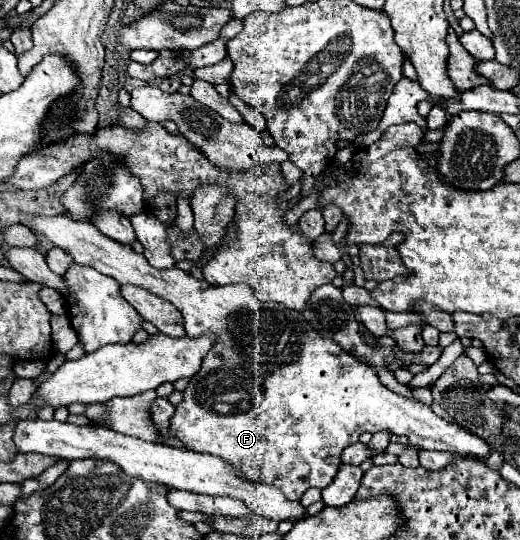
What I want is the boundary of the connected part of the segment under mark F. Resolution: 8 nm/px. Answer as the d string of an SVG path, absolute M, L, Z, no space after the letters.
M26 214L24 224L34 234L44 236L52 246L66 250L74 258L74 262L90 264L98 272L118 280L118 284L140 286L172 302L184 316L186 336L216 336L216 344L206 354L200 370L190 378L184 390L184 400L176 406L176 414L170 422L170 434L182 440L188 450L222 458L226 464L234 466L236 474L244 480L280 488L288 500L300 500L308 488L326 488L332 482L342 464L340 456L346 446L358 442L362 432L374 434L380 430L408 436L414 446L420 446L424 450L446 450L476 458L486 458L490 454L490 448L482 438L436 416L430 406L394 394L380 382L376 370L370 364L356 360L352 354L338 348L334 340L318 336L318 332L314 332L314 328L304 320L300 312L294 312L282 304L258 302L258 298L246 284L212 286L206 284L206 280L196 280L178 268L156 270L146 262L142 254L136 254L132 248L122 248L122 244L106 238L94 224L74 222L66 214Z

